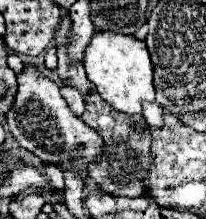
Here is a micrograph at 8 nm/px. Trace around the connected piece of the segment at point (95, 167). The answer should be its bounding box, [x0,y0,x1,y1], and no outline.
[56,16,152,198]

